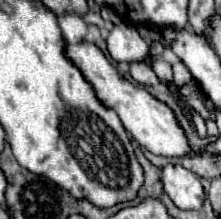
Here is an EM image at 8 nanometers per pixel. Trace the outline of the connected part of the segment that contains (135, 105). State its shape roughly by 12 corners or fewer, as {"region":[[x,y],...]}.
{"region":[[91,43],[65,53],[153,155],[193,153],[173,109]]}

